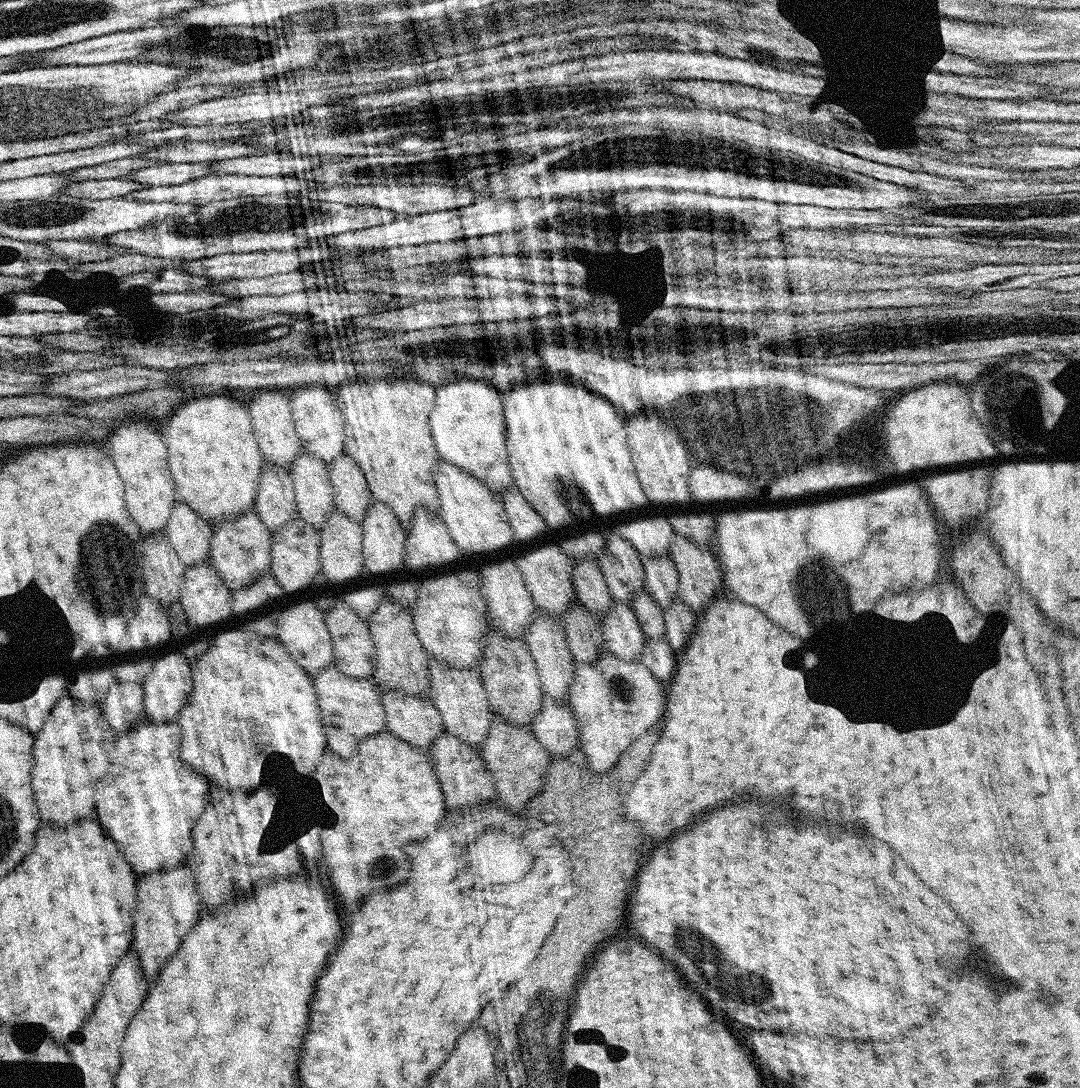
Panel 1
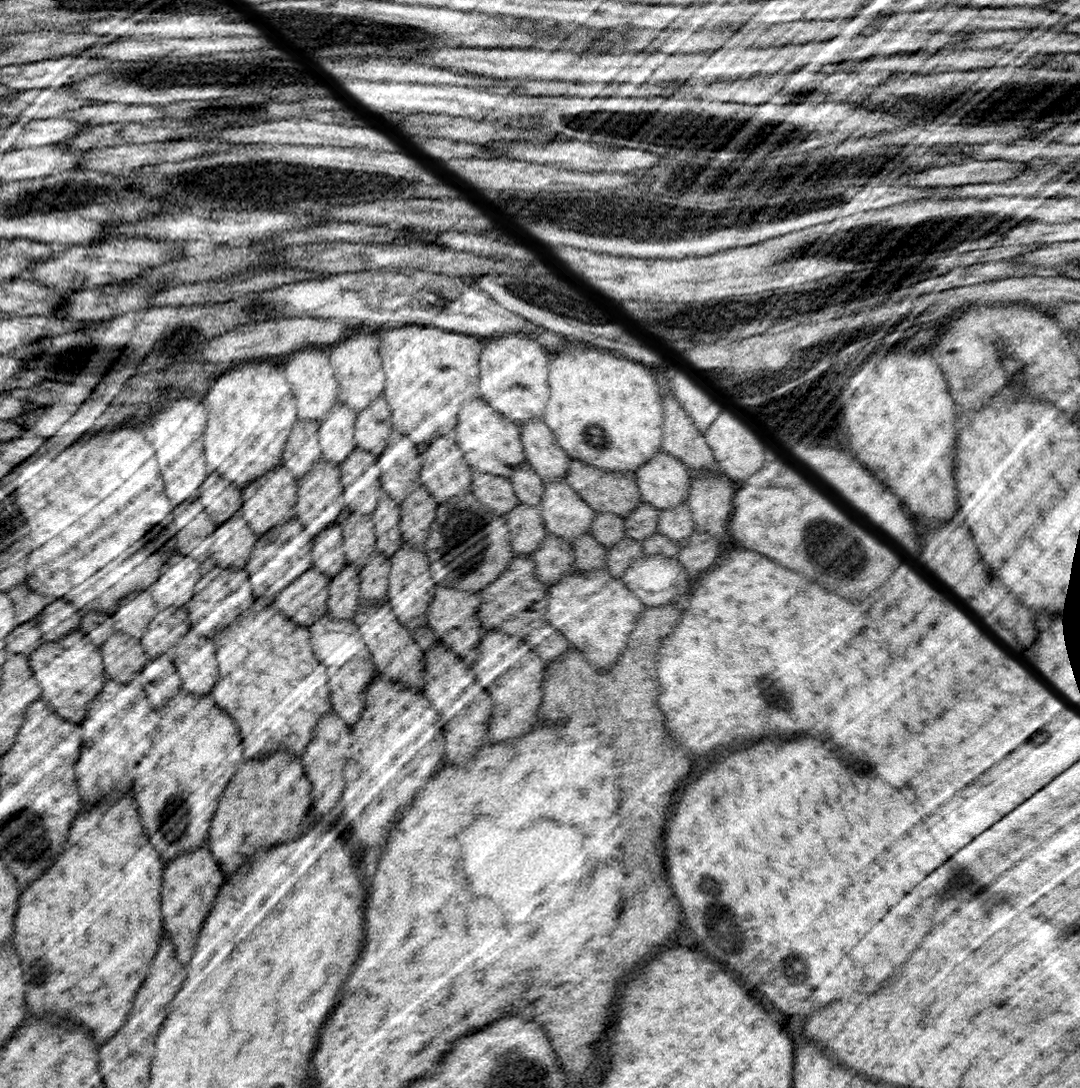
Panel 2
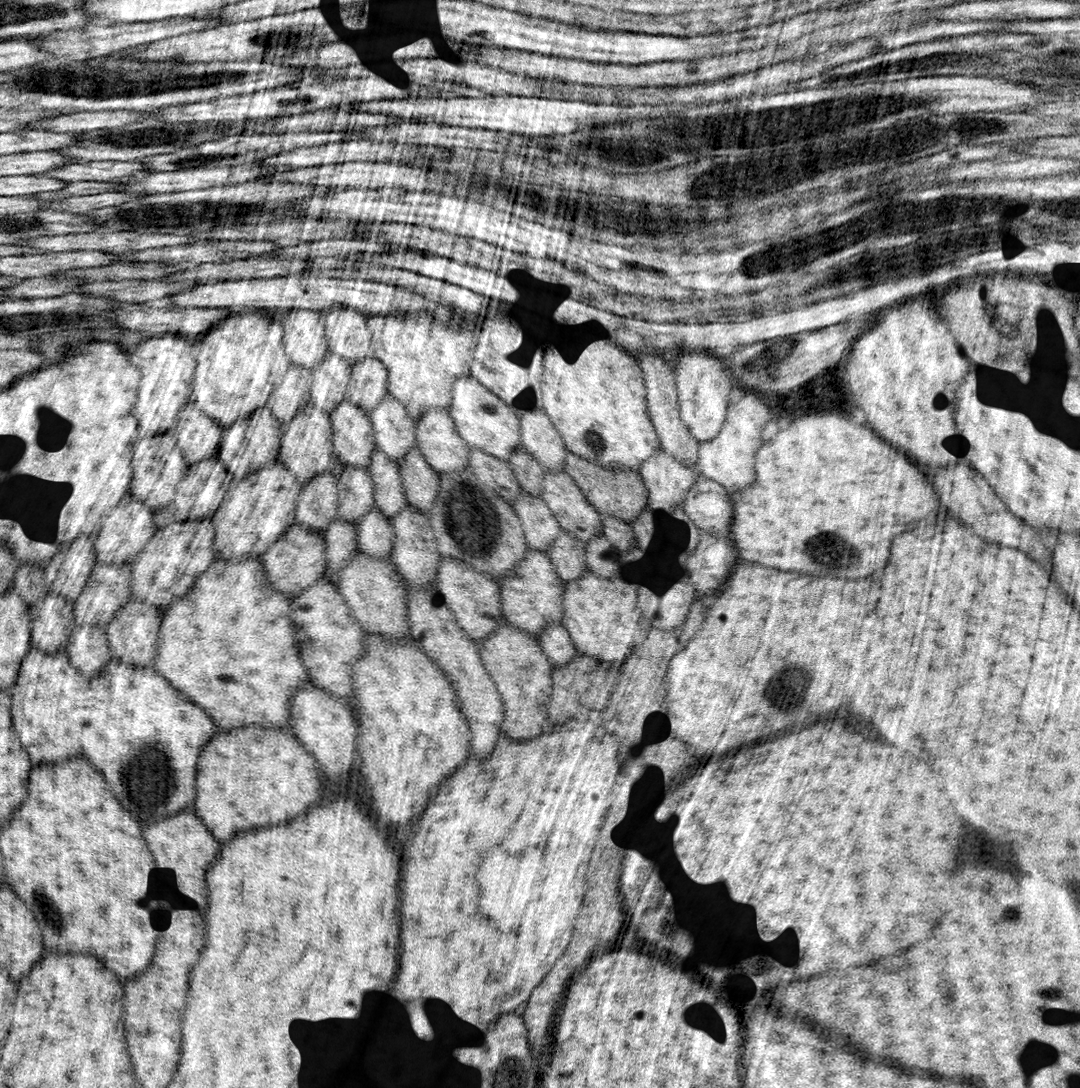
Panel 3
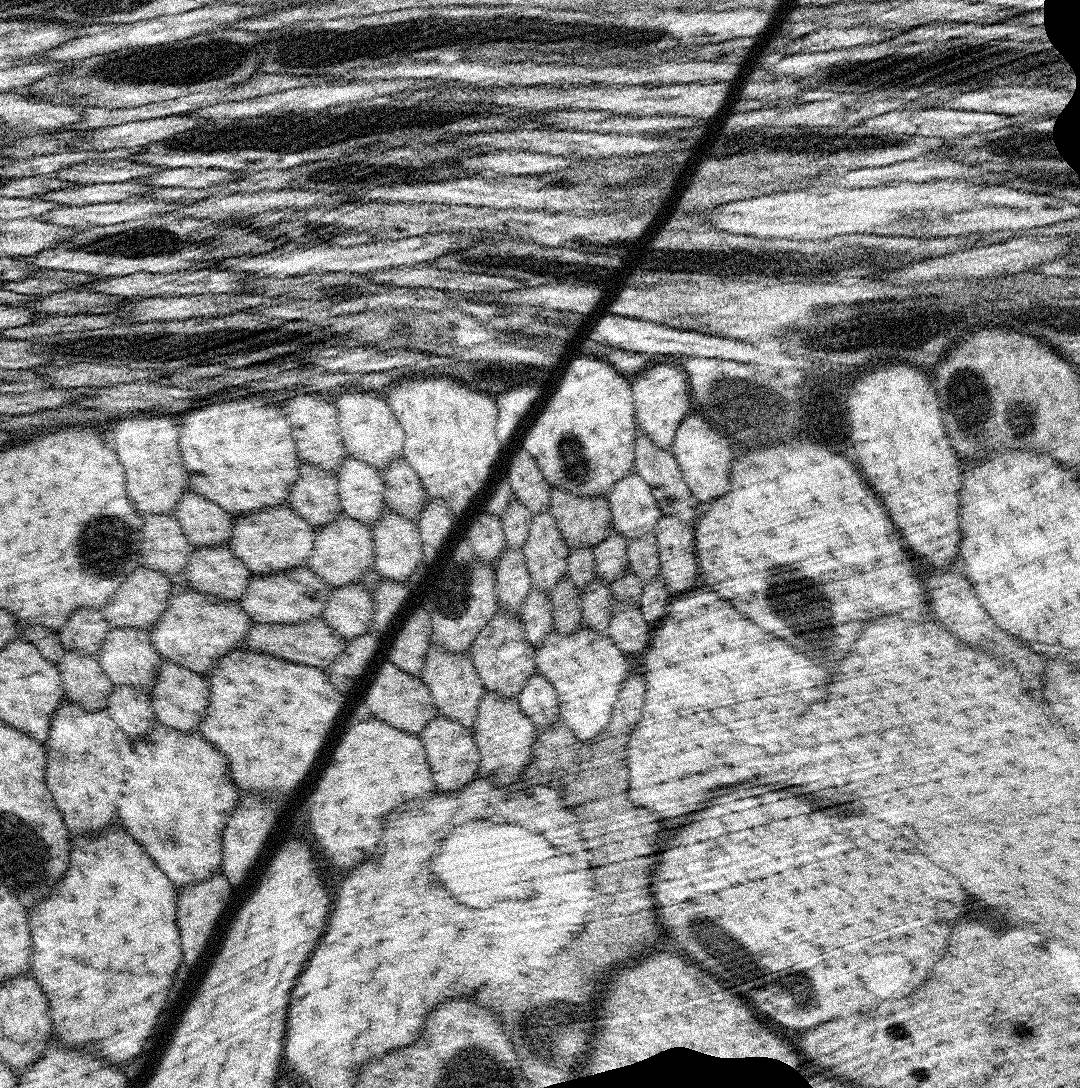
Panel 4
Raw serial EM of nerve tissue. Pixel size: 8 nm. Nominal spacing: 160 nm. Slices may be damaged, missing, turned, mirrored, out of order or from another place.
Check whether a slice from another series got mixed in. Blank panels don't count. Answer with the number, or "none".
none

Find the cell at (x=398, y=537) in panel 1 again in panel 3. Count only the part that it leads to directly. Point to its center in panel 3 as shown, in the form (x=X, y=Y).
(x=394, y=428)

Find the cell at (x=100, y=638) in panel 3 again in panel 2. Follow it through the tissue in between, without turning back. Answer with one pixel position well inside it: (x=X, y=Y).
(x=160, y=677)

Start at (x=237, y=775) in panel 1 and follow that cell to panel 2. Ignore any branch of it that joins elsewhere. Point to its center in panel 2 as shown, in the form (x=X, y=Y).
(x=266, y=675)

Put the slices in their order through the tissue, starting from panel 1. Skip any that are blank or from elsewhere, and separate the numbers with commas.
1, 4, 2, 3

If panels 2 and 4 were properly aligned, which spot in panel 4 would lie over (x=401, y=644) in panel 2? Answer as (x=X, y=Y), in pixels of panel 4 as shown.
(x=395, y=666)

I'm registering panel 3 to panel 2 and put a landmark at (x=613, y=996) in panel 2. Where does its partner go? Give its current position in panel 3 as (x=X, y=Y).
(x=565, y=1005)

